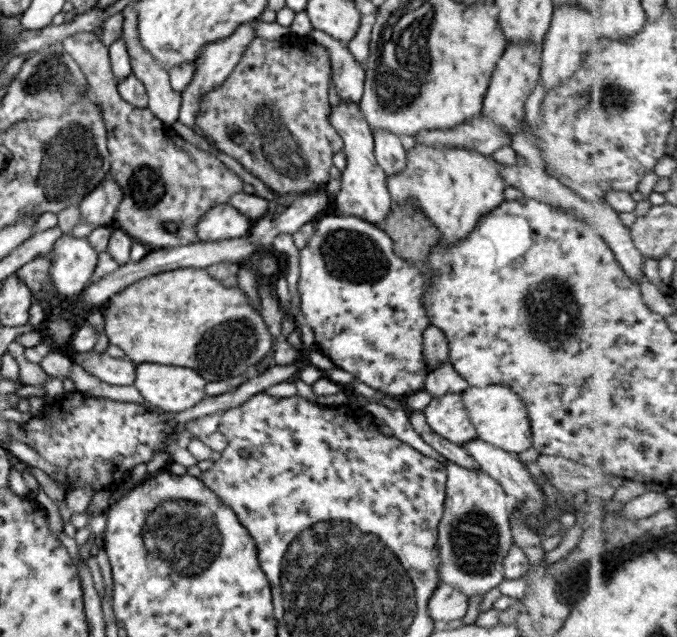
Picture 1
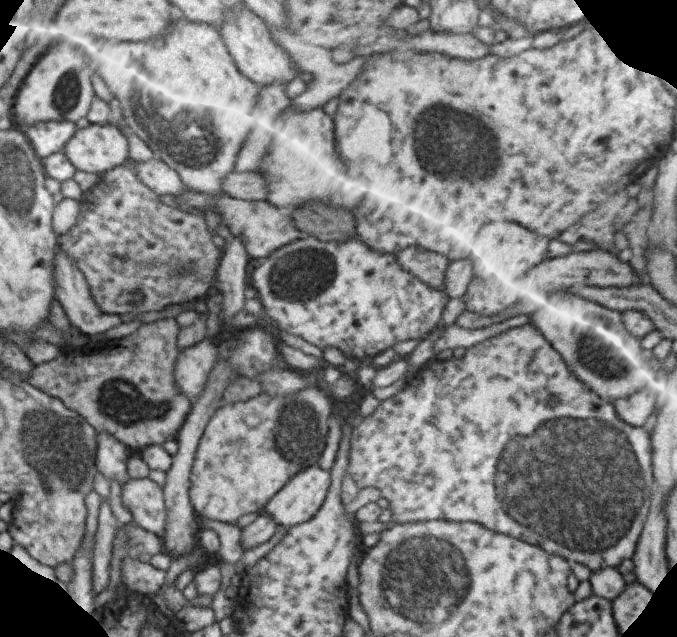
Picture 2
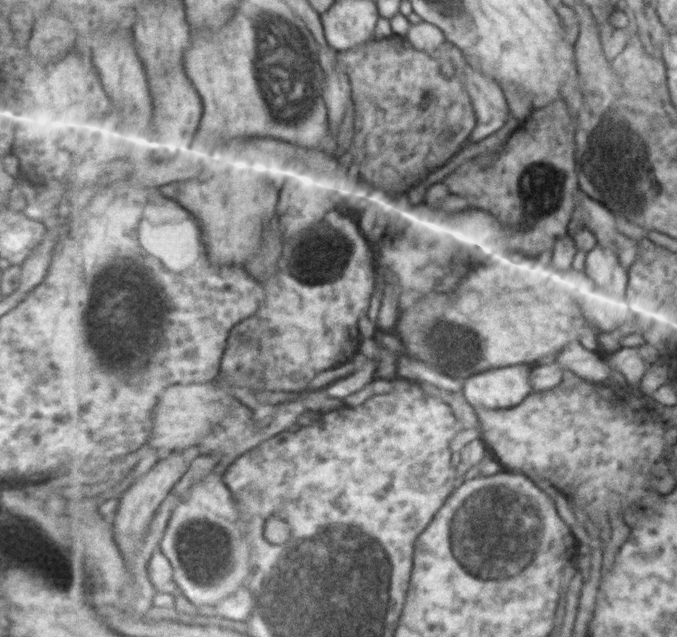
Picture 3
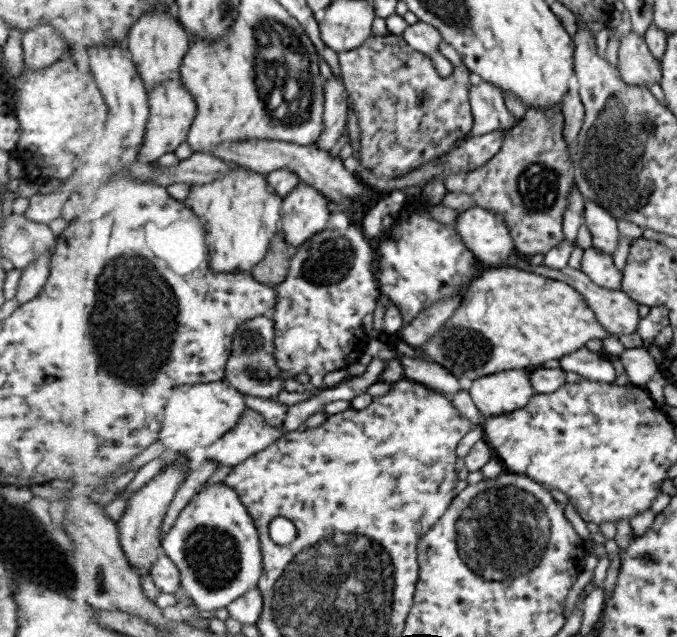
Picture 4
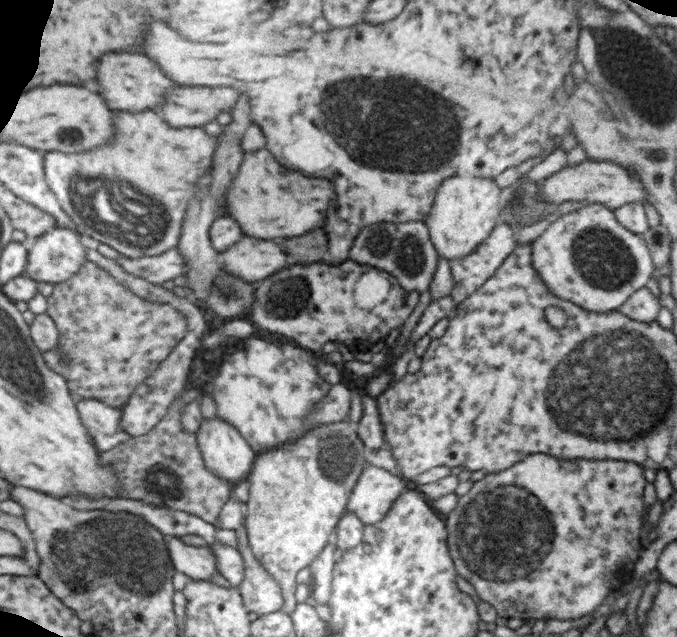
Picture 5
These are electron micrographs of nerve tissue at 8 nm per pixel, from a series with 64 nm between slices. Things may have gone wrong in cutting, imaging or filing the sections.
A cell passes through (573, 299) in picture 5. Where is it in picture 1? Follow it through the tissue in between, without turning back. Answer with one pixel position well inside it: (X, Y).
(474, 534)

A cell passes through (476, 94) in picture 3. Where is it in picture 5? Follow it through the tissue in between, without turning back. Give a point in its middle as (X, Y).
(102, 421)

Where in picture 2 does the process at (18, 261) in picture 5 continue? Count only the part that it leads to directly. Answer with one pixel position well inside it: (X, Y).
(47, 139)

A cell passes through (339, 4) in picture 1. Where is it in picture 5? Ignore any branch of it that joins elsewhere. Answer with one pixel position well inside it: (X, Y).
(59, 255)

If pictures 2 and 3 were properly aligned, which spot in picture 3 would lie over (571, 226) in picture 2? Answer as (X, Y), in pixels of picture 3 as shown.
(120, 455)

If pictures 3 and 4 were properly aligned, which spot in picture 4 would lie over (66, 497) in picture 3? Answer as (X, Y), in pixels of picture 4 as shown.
(71, 499)

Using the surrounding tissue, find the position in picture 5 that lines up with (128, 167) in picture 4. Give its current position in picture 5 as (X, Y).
(243, 78)

